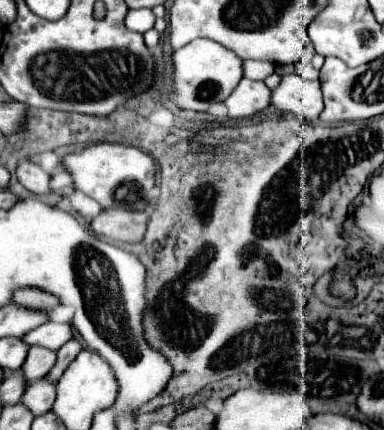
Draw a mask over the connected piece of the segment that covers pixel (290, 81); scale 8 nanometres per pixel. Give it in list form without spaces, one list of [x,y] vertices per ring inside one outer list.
[[[298,73],[284,75],[282,83],[272,91],[272,105],[280,111],[296,113],[300,119],[316,121],[324,109],[320,81],[306,81]]]

